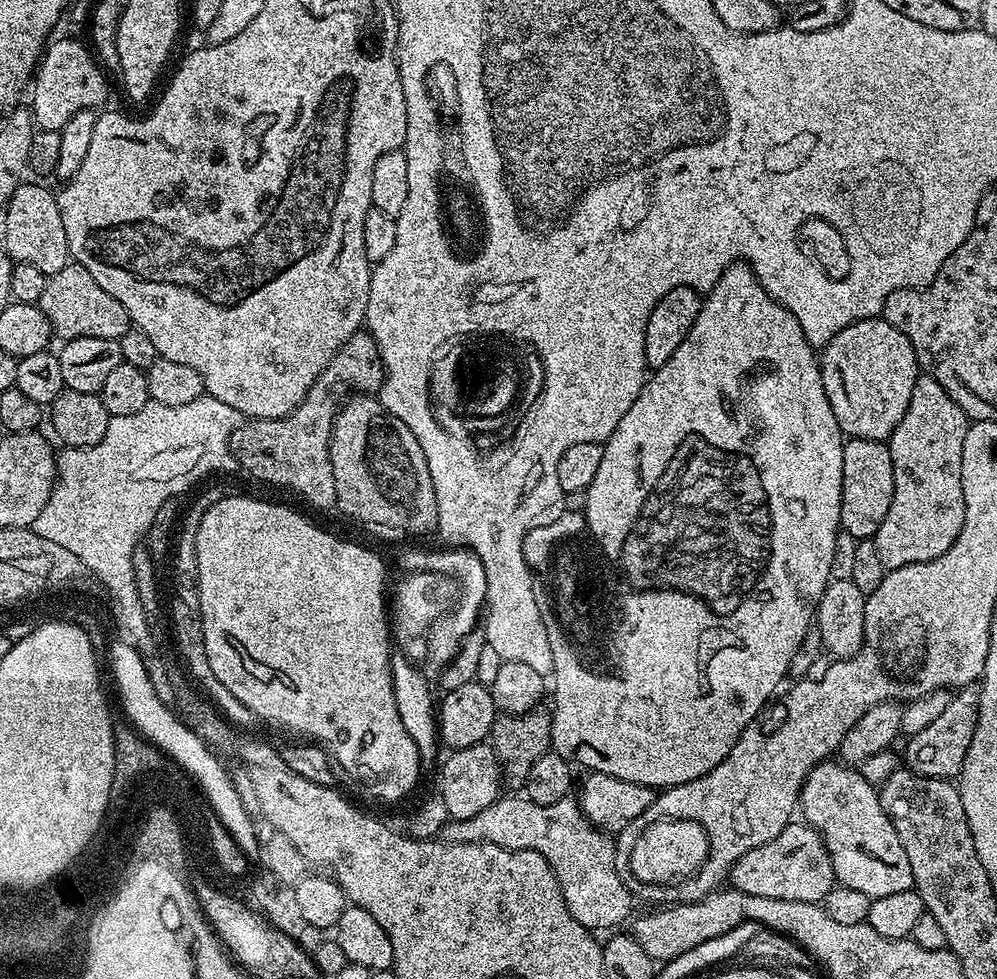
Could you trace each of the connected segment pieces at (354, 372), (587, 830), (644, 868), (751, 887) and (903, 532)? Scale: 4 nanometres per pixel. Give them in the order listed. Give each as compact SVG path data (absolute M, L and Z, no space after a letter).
M361 330L346 341L322 374L310 386L306 398L290 414L273 420L249 419L232 435L232 454L237 465L256 480L289 488L305 496L316 508L336 508L334 470L330 462L330 438L342 401L349 394L376 394L386 369L371 332Z
M504 794L490 806L486 806L486 810L474 814L474 818L449 819L448 825L440 831L439 839L450 844L493 844L502 846L511 852L534 850L538 854L542 854L542 858L546 858L546 862L552 867L558 878L562 898L566 902L566 910L570 910L570 914L574 918L578 918L578 922L582 922L582 926L586 926L590 930L597 930L596 928L619 929L616 927L628 915L630 915L629 917L633 915L634 897L631 892L626 890L616 869L615 839L602 829L595 828L581 812L579 799L573 798L571 795L550 806L538 806L523 795Z
M659 820L648 824L634 844L629 860L631 870L640 881L662 886L672 884L699 871L708 857L708 835L693 820Z
M793 822L784 827L778 838L770 838L770 842L738 858L730 873L730 884L746 894L758 894L761 898L820 904L837 882L832 859L820 831L803 822Z
M933 376L916 377L910 406L887 441L894 462L894 498L874 537L885 569L930 562L954 546L964 521L962 441L969 423L958 402Z

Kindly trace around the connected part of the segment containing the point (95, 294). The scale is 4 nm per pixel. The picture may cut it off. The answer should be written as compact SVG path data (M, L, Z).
M70 262L58 274L48 277L46 290L42 290L39 308L50 322L53 333L67 342L74 338L110 338L120 341L127 334L130 321L126 310L122 310L122 302L118 298L110 298L98 282L80 264Z

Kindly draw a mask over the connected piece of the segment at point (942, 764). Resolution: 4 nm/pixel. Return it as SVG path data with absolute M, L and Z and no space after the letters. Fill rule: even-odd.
M976 686L961 688L944 712L940 712L925 728L920 728L908 740L902 751L902 760L911 772L920 776L938 776L941 778L959 777L962 762L966 762L966 750L970 750L970 742L974 742L974 730L978 726L978 706L980 705L980 689Z

